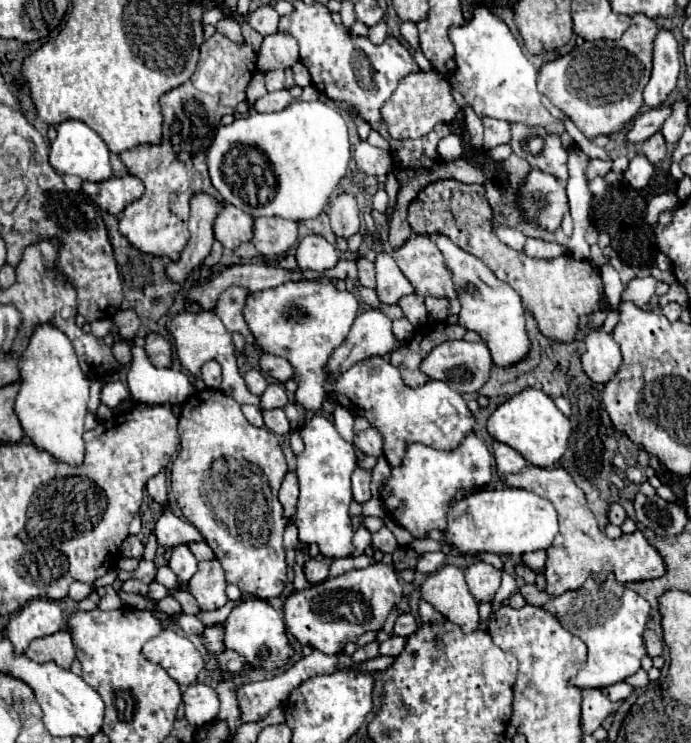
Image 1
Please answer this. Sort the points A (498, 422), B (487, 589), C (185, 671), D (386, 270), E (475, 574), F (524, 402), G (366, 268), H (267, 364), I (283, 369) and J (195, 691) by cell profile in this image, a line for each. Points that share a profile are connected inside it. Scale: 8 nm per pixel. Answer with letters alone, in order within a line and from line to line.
A F
B E
C
D
G
H I
J

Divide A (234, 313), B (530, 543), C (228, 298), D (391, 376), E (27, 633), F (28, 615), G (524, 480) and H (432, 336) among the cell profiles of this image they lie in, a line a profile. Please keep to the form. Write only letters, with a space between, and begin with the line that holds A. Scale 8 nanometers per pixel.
A C
B
D
E F
G
H

